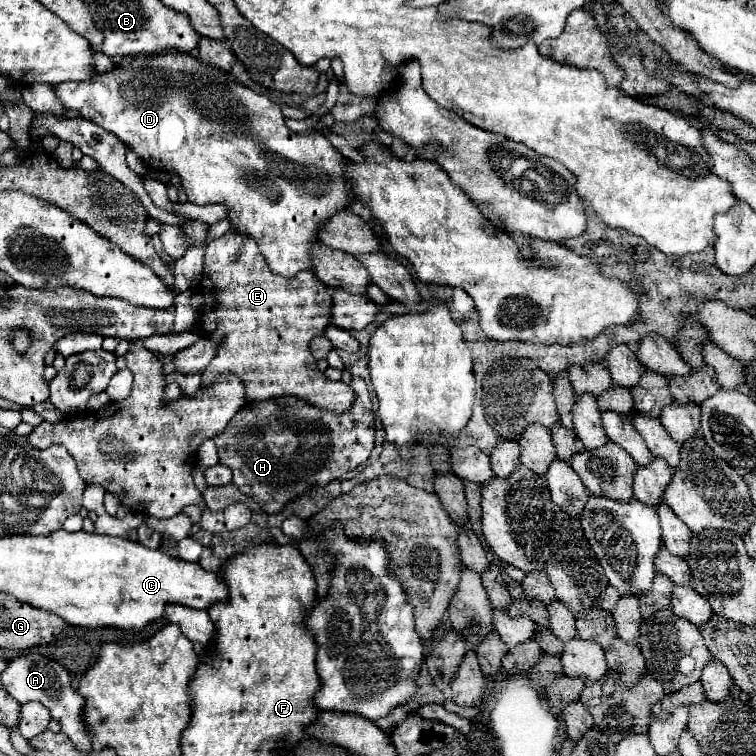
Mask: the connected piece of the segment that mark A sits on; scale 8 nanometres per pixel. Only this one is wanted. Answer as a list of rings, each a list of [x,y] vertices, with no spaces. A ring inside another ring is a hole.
[[[27,653],[23,657],[17,657],[9,663],[7,671],[1,675],[1,683],[5,685],[7,693],[21,705],[37,701],[43,707],[49,709],[51,719],[61,723],[61,731],[71,739],[71,743],[83,753],[89,755],[93,751],[91,747],[91,733],[85,727],[83,721],[83,709],[85,709],[85,697],[75,693],[71,687],[71,675],[55,661],[39,655],[39,653]]]

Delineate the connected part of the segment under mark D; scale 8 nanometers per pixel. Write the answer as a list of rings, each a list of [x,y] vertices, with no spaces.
[[[165,51],[165,53],[159,53],[155,57],[129,57],[129,61],[125,61],[123,65],[115,67],[113,71],[109,73],[101,73],[101,75],[95,75],[91,77],[89,81],[83,81],[83,83],[75,83],[75,81],[69,81],[69,83],[59,83],[53,87],[59,101],[63,103],[65,109],[73,109],[73,111],[79,111],[81,117],[93,121],[95,125],[103,127],[105,131],[111,131],[113,135],[117,135],[129,149],[133,149],[141,159],[143,163],[153,169],[153,171],[167,171],[167,173],[177,173],[183,181],[183,189],[187,193],[187,199],[195,205],[209,205],[209,203],[219,203],[219,205],[225,205],[229,207],[229,213],[227,213],[227,219],[231,223],[231,231],[237,231],[239,235],[247,235],[251,237],[259,249],[261,249],[261,255],[263,259],[267,261],[269,269],[275,273],[275,275],[283,275],[283,277],[293,277],[297,275],[299,271],[311,271],[311,247],[315,241],[319,241],[319,231],[323,227],[323,223],[327,219],[331,219],[337,211],[343,211],[347,209],[355,197],[353,197],[353,191],[349,191],[349,183],[345,181],[345,157],[325,139],[325,135],[317,129],[311,129],[311,131],[305,131],[305,133],[293,133],[287,129],[285,125],[285,119],[283,119],[283,113],[279,109],[279,105],[275,105],[269,97],[265,95],[259,95],[255,91],[251,91],[249,87],[243,87],[239,83],[233,83],[229,81],[227,73],[223,73],[221,69],[215,69],[215,67],[209,67],[209,65],[203,65],[201,61],[197,61],[195,57],[187,55],[187,53],[179,53],[179,51]]]

